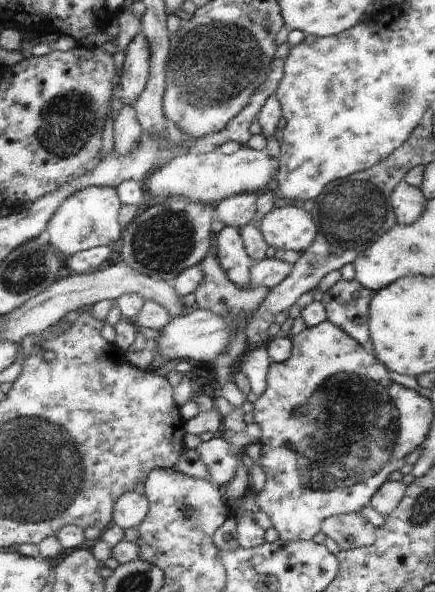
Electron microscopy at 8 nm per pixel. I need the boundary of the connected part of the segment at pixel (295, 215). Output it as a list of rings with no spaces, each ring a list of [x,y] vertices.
[[[298,205],[274,208],[258,228],[265,241],[275,250],[304,253],[319,235],[317,218]]]

